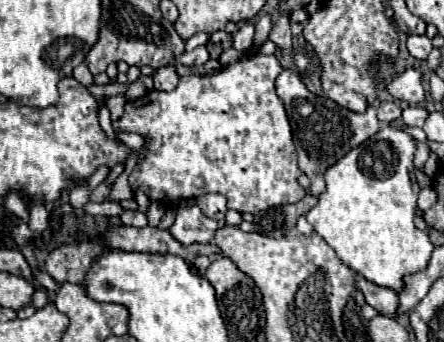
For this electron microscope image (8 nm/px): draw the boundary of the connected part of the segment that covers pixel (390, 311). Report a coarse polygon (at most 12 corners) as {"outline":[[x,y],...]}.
{"outline":[[355,274],[355,288],[367,304],[387,316],[397,316],[397,292]]}

